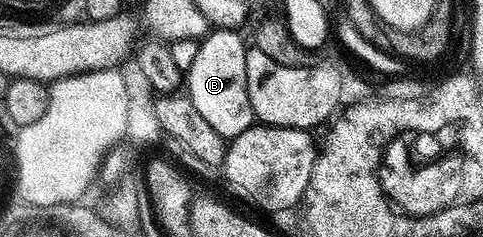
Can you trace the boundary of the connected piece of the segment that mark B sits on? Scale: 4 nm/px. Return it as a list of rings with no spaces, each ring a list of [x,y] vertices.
[[[234,29],[211,30],[210,34],[199,42],[196,61],[192,61],[184,79],[185,90],[192,103],[196,105],[196,109],[200,109],[200,115],[208,121],[208,125],[212,125],[212,129],[216,129],[216,133],[220,133],[227,141],[244,133],[256,123],[254,110],[248,101],[248,77],[244,73],[244,57],[248,43],[247,40],[242,40],[238,34],[239,32]]]

